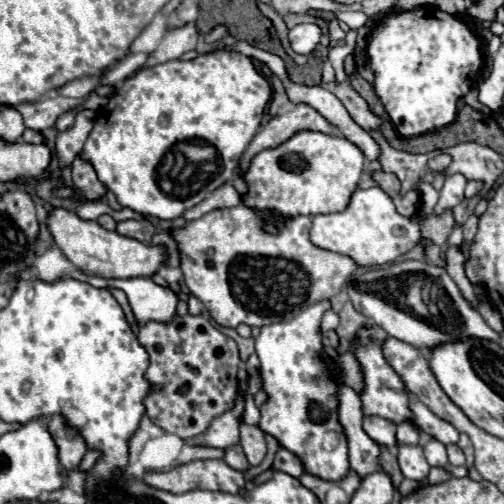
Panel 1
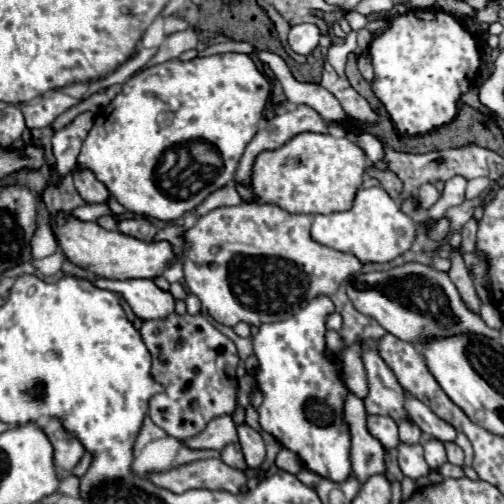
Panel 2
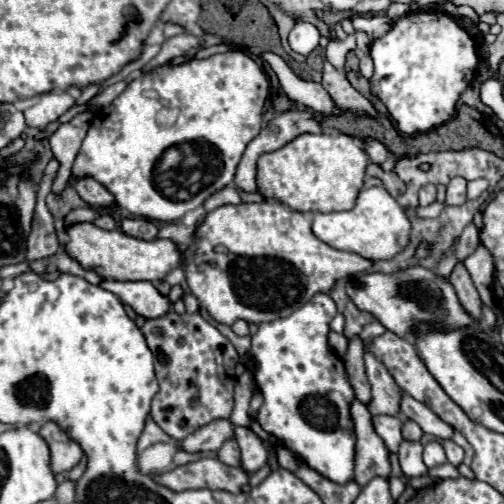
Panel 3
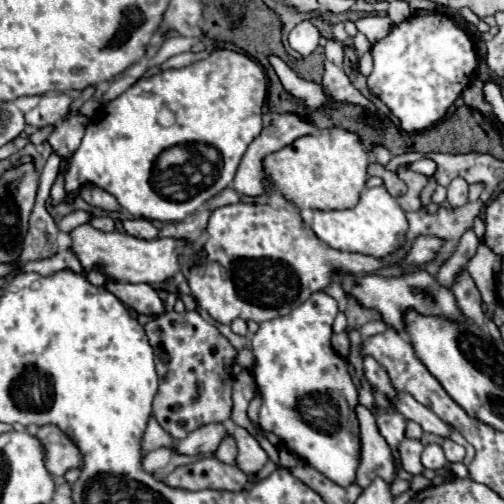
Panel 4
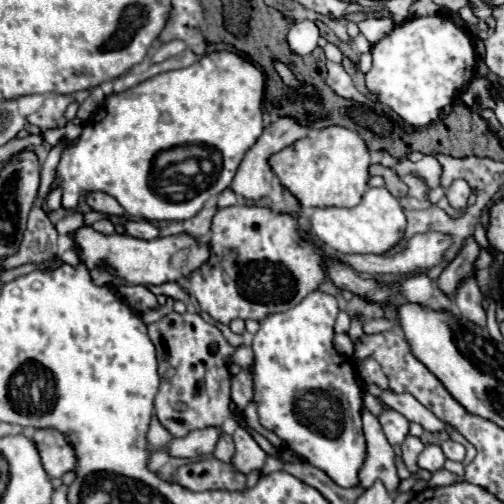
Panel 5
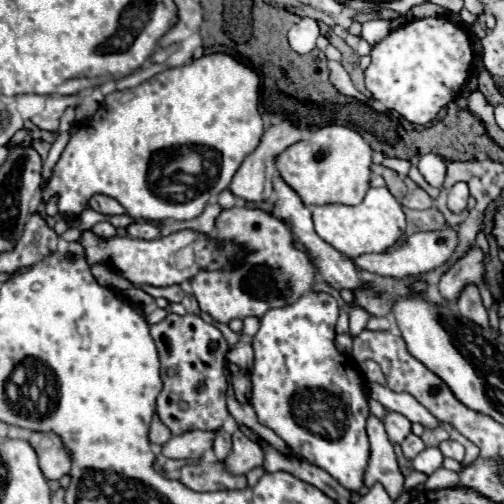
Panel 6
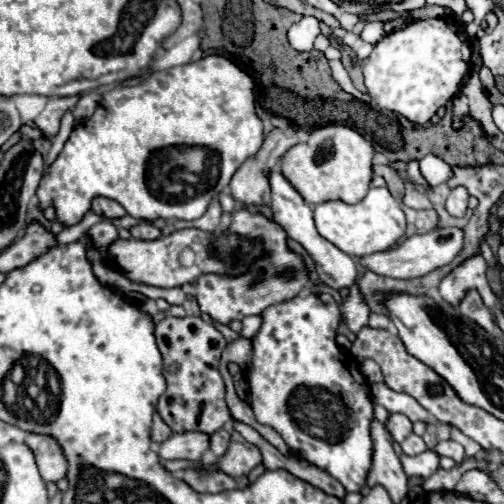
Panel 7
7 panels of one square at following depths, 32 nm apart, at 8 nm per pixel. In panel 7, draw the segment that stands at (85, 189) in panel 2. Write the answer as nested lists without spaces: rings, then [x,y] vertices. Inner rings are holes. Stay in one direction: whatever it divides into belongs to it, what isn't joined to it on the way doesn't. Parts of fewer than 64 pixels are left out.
[[[96,198],[92,202],[92,212],[106,218],[106,220],[114,220],[114,218],[122,218],[126,216],[126,210],[114,202],[114,200],[108,200],[108,198]]]

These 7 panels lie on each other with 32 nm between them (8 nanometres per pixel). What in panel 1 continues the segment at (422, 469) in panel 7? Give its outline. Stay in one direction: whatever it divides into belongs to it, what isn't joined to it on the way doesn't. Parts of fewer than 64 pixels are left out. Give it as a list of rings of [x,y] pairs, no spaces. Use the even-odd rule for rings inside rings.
[[[430,440],[424,446],[424,456],[428,460],[430,466],[446,466],[448,464],[448,456],[446,456],[446,446],[440,444],[438,440]]]

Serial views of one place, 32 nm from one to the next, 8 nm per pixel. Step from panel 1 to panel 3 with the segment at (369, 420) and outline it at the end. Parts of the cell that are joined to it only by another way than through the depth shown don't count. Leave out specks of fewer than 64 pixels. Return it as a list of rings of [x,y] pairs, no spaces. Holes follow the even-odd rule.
[[[374,416],[374,428],[390,452],[398,452],[398,444],[402,442],[402,424],[404,420],[400,416]]]

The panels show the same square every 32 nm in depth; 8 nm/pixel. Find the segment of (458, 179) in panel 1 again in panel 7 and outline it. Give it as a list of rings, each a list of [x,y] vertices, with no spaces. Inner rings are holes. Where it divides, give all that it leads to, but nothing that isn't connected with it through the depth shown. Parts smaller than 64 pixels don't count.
[[[454,188],[452,194],[448,196],[446,210],[448,210],[452,216],[456,216],[456,218],[464,216],[466,210],[468,210],[468,192],[466,192],[464,188]]]

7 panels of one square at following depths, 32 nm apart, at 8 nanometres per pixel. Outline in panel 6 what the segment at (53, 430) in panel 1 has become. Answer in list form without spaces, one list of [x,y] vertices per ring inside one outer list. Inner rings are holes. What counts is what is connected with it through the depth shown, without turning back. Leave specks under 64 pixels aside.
[[[32,432],[28,436],[32,444],[40,470],[48,480],[60,480],[64,474],[70,472],[70,456],[62,444],[62,440],[52,432]]]

